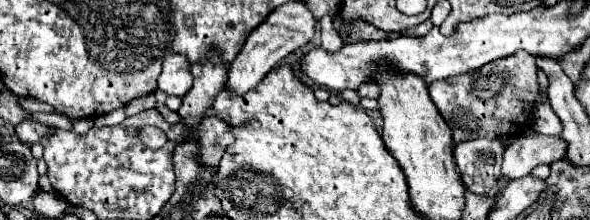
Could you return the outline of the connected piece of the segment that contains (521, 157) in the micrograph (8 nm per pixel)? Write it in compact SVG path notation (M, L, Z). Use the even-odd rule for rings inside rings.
M531 133L521 135L503 153L501 175L507 179L519 179L531 173L537 165L551 165L563 159L567 153L567 143L561 137Z

